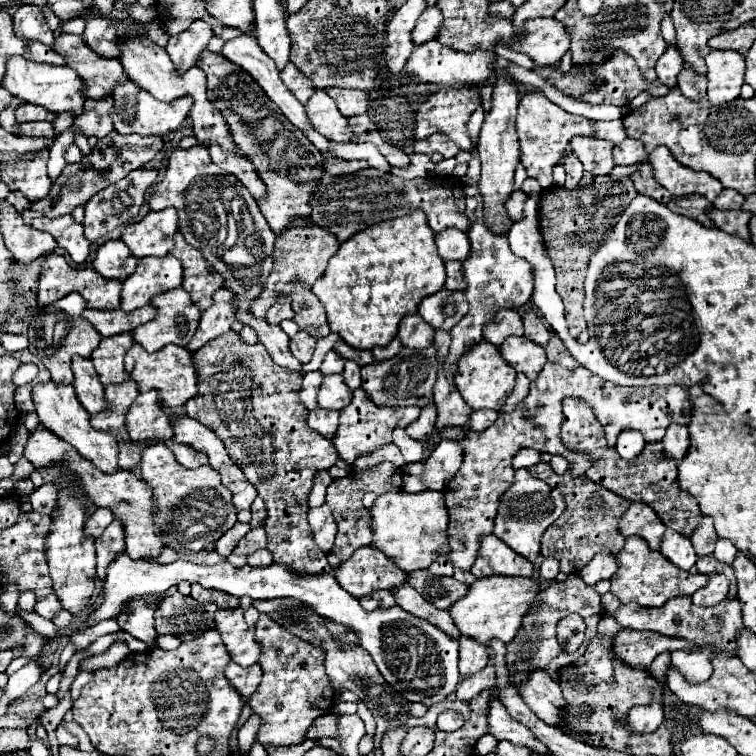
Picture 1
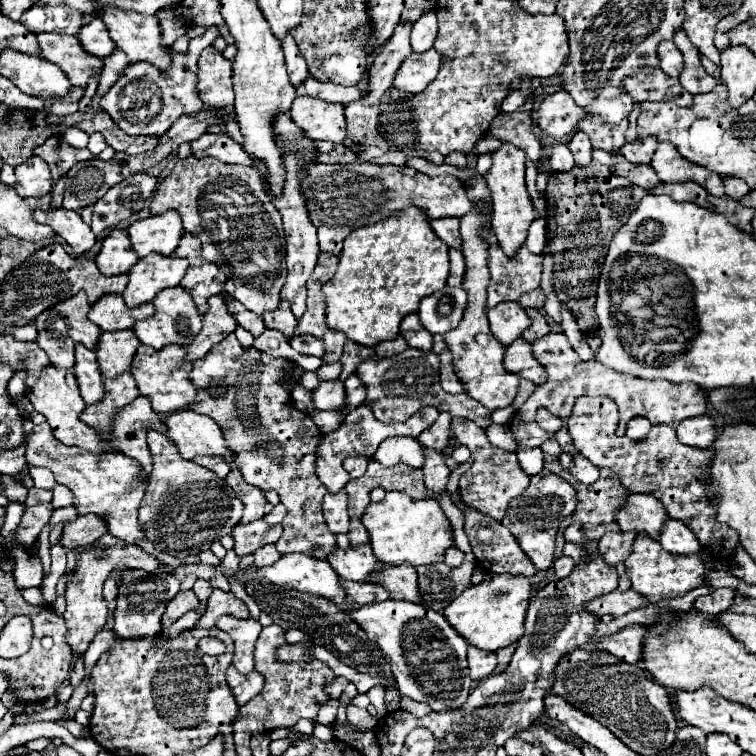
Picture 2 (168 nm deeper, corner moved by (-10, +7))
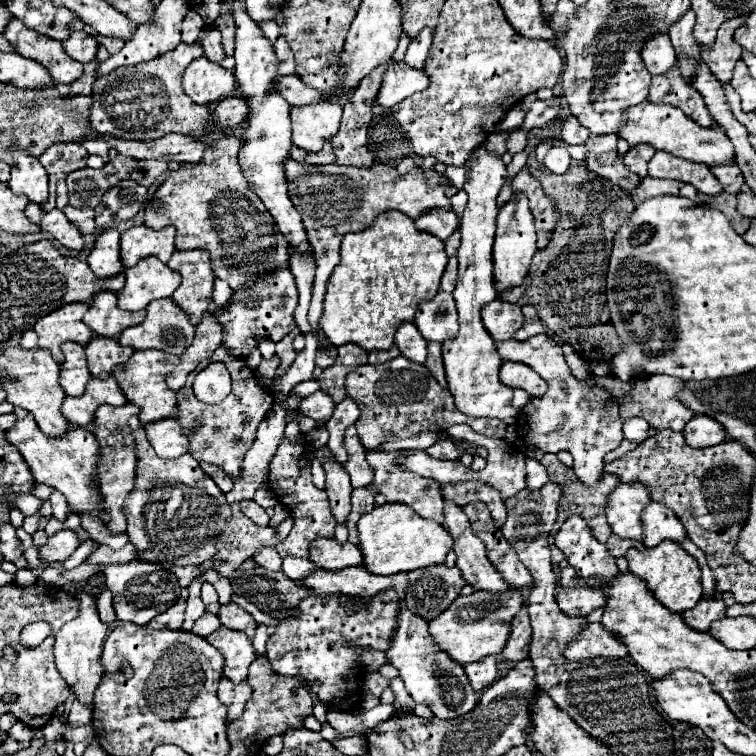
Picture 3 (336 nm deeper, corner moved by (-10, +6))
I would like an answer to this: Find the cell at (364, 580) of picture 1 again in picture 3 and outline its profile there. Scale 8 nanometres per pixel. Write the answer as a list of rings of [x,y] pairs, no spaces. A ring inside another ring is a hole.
[[[316,538],[310,544],[308,560],[318,568],[342,570],[348,566],[362,566],[362,552],[356,544],[340,544],[336,538]]]

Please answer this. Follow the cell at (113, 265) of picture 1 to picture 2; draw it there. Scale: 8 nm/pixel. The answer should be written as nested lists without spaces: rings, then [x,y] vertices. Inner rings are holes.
[[[114,229],[102,243],[100,253],[96,255],[96,265],[104,275],[120,275],[128,273],[132,265],[136,265],[138,255],[132,249],[130,237],[126,231]]]

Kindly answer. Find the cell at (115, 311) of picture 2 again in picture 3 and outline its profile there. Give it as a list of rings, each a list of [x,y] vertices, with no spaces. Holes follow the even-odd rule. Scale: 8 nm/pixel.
[[[98,292],[92,298],[90,310],[84,314],[84,324],[98,336],[104,338],[118,338],[122,330],[130,326],[142,324],[146,312],[126,312],[116,306],[116,294],[114,292]]]

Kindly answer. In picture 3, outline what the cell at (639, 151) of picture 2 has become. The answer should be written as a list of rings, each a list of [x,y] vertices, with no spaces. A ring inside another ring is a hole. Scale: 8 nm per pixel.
[[[640,144],[640,146],[628,150],[628,154],[624,156],[624,164],[628,166],[630,172],[634,172],[640,178],[644,178],[646,176],[646,166],[648,166],[650,158],[654,156],[654,152],[656,150],[652,150],[648,144]]]

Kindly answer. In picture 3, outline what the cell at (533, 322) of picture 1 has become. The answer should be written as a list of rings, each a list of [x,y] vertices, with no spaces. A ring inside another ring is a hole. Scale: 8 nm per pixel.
[[[530,304],[522,306],[522,314],[524,314],[524,326],[520,328],[520,332],[514,334],[516,340],[526,340],[526,338],[530,338],[534,334],[544,332],[544,326],[542,326],[542,322],[540,322],[534,306],[530,306]]]

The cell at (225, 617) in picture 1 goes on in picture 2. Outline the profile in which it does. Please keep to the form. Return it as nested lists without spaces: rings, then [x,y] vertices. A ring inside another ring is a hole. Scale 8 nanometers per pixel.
[[[222,615],[216,627],[230,633],[234,639],[234,667],[240,673],[254,671],[254,643],[262,631],[262,625],[252,617],[238,619],[234,615]]]

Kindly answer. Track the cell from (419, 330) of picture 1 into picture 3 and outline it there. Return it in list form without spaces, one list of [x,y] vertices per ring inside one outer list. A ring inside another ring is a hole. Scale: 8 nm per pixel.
[[[410,322],[400,324],[394,342],[400,348],[404,358],[418,362],[418,364],[424,364],[424,360],[426,360],[426,340],[416,332],[414,324],[410,324]]]

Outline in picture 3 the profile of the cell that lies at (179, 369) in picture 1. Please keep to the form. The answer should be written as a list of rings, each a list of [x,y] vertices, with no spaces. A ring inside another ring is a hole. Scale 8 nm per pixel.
[[[138,350],[138,352],[132,354],[132,358],[128,362],[112,368],[112,376],[116,378],[126,400],[140,408],[138,420],[140,420],[142,426],[156,422],[156,420],[164,420],[176,410],[176,392],[168,390],[166,374],[178,364],[178,360],[180,360],[178,356],[164,356],[164,352]]]

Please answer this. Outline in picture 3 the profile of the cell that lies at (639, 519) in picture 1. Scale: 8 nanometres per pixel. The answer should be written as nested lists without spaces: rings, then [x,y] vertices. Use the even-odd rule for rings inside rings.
[[[620,482],[608,496],[606,518],[612,532],[620,538],[642,540],[640,512],[650,502],[648,490],[640,482]]]

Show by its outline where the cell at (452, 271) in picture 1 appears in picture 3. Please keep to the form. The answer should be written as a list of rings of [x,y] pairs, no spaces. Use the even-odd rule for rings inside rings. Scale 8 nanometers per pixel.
[[[452,256],[452,258],[448,260],[446,270],[444,270],[440,290],[444,290],[444,292],[454,292],[454,288],[456,288],[456,270],[458,270],[458,260],[456,260],[456,256]]]

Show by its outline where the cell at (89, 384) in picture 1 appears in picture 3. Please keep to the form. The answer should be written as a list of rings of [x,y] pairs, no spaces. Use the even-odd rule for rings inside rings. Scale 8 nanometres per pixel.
[[[64,342],[60,346],[64,362],[60,364],[60,386],[68,396],[82,396],[90,380],[90,372],[84,360],[84,346]]]

